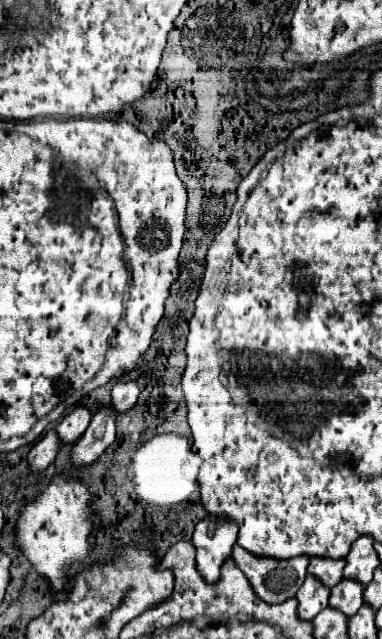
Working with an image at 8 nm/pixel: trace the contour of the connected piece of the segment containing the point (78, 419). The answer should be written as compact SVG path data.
M75 406L59 424L57 424L57 434L61 438L61 442L75 442L83 436L83 432L87 430L91 420L91 412L87 406Z

